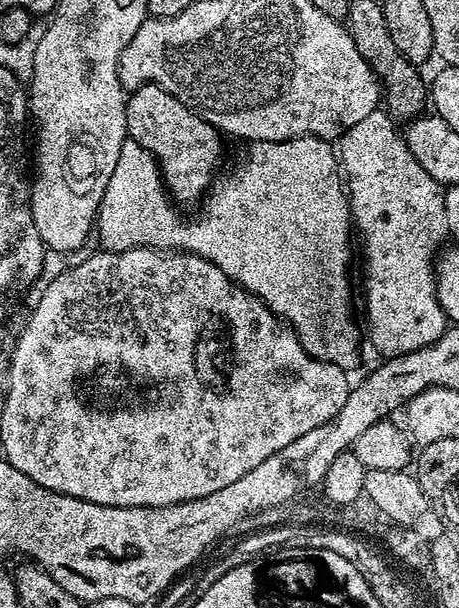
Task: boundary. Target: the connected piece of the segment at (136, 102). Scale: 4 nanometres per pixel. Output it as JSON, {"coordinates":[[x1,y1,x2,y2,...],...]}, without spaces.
{"coordinates":[[146,83,129,92,126,100,126,133,150,154,162,170,162,182,175,204,194,203,205,196,219,170,224,136,217,127,189,111,160,85]]}

